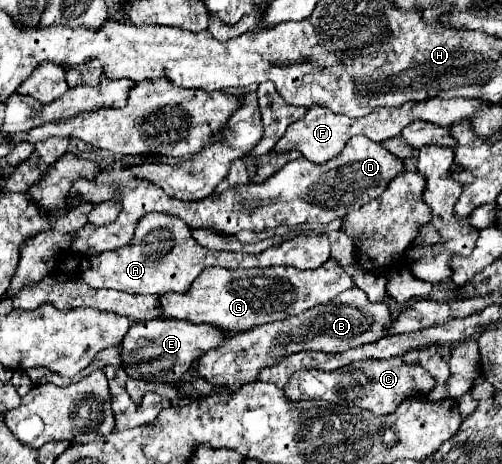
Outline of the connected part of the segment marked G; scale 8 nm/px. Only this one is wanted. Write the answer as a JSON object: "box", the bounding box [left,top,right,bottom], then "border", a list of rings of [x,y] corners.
{"box":[161,259,355,333],"border":[[[329,259],[319,269],[301,271],[295,267],[269,267],[269,269],[205,269],[191,285],[187,293],[167,293],[161,297],[163,317],[183,319],[189,323],[209,323],[223,331],[237,333],[247,331],[253,325],[269,321],[283,321],[291,315],[299,315],[315,305],[329,303],[345,289],[355,287],[351,277]]]}

